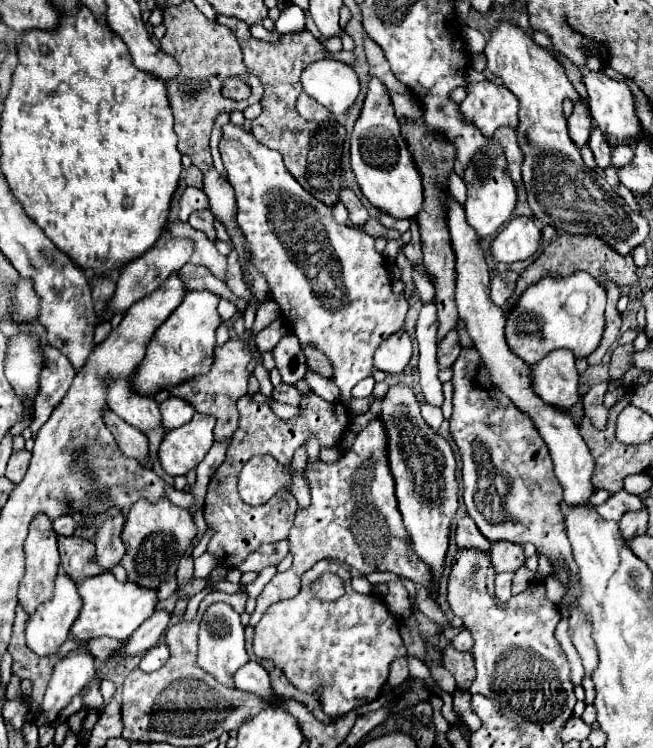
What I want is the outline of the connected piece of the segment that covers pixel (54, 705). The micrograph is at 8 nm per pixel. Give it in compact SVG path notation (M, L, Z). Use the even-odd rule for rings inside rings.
M79 646L71 650L65 658L61 658L53 668L45 700L41 704L41 714L37 716L37 724L51 724L71 702L71 698L79 694L83 686L95 676L95 670L95 658L87 652L85 646Z

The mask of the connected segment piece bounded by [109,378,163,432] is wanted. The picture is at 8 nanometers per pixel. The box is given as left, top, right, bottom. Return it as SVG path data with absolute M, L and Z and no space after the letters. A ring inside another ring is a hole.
M129 378L117 380L113 388L109 388L109 408L121 416L133 428L147 432L153 428L163 428L161 412L153 398L141 396L133 392Z

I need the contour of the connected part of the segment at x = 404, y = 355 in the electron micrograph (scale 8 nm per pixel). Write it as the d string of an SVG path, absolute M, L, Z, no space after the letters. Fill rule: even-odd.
M397 332L389 336L375 352L373 366L387 374L399 374L411 360L411 338L407 332Z

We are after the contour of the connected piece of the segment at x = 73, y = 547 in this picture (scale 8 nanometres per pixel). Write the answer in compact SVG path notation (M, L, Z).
M59 536L59 554L63 572L69 574L77 584L103 572L95 556L95 544L91 540L79 536L71 538Z

